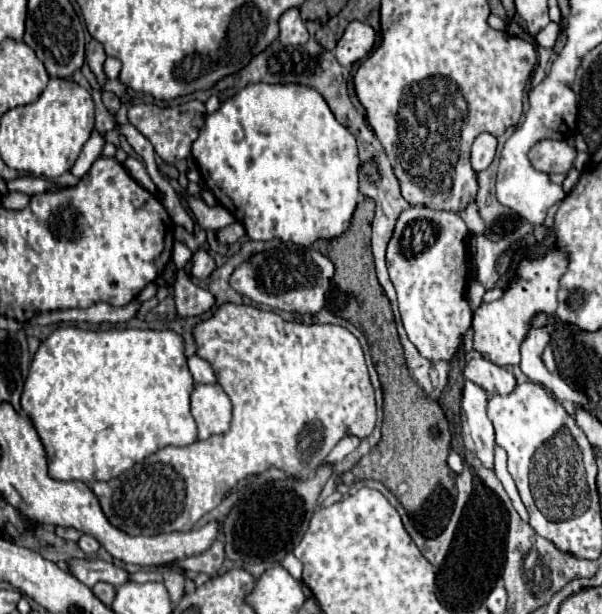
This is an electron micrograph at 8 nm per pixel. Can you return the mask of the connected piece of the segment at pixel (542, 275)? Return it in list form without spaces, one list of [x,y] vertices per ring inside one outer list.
[[[553,246],[551,252],[541,258],[521,260],[517,266],[517,278],[505,290],[503,298],[497,302],[481,304],[481,308],[473,314],[475,350],[499,366],[519,364],[519,346],[531,328],[529,320],[533,318],[533,314],[557,310],[559,278],[563,276],[565,270],[567,270],[567,256],[557,246]]]

